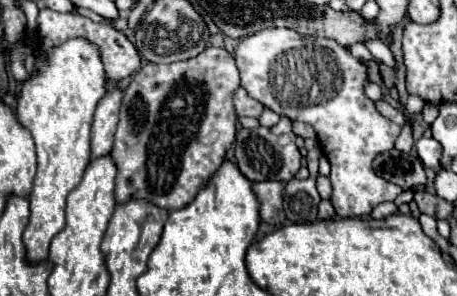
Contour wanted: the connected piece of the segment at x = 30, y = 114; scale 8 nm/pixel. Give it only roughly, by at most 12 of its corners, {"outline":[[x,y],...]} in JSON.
{"outline":[[85,39],[35,51],[17,119],[37,151],[29,263],[65,227],[105,95]]}

